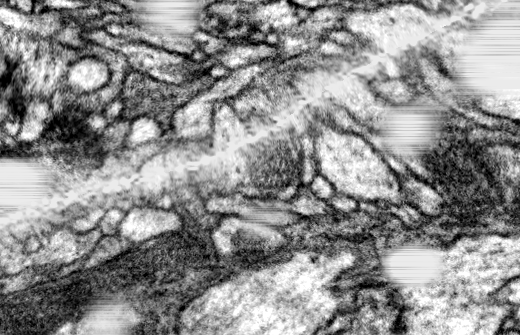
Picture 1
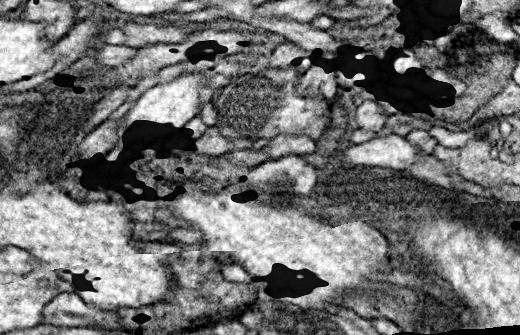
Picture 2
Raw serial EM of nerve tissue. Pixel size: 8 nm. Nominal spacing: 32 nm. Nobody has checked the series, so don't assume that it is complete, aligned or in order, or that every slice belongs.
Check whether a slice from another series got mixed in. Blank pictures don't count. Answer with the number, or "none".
none

